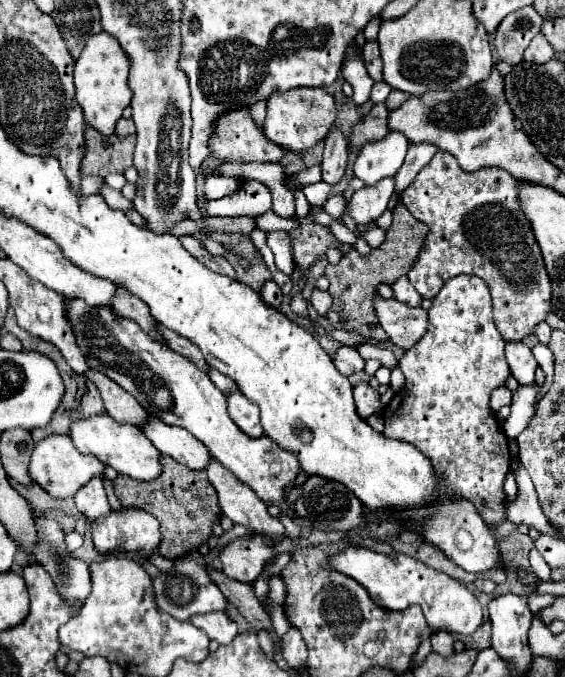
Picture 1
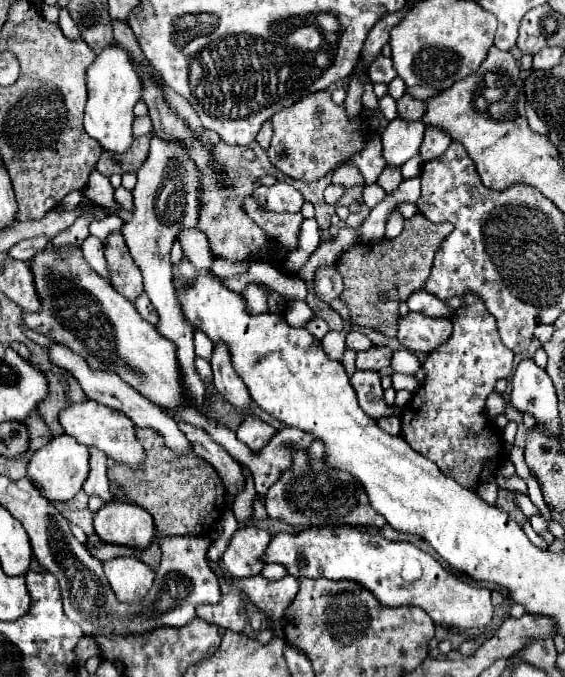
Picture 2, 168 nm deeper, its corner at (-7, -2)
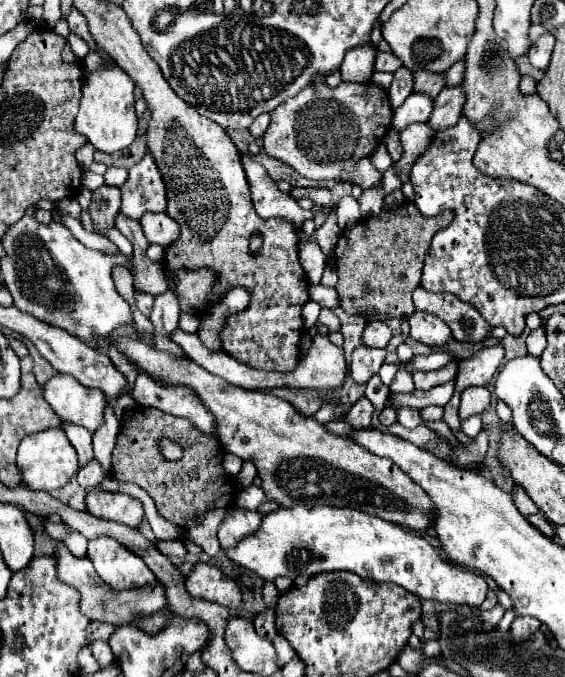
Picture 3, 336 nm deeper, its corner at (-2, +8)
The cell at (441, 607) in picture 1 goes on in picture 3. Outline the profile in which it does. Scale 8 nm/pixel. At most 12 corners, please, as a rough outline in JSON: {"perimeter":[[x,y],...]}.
{"perimeter":[[279,506],[225,556],[269,582],[347,570],[481,606],[487,584],[355,508]]}

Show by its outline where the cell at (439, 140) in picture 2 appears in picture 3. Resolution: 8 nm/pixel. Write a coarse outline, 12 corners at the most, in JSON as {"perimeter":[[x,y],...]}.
{"perimeter":[[461,84],[443,88],[429,120],[433,130],[451,128],[461,118]]}

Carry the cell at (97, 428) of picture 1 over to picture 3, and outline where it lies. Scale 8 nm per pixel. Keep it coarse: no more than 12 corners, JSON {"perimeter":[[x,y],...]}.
{"perimeter":[[55,374],[43,398],[63,422],[95,432],[105,396],[69,374]]}

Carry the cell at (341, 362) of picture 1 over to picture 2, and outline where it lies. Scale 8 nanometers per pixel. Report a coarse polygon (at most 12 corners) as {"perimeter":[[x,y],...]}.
{"perimeter":[[376,346],[358,352],[358,370],[384,372],[392,352]]}

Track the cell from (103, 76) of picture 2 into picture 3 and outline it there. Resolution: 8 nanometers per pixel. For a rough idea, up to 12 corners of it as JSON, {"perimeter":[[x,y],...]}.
{"perimeter":[[91,72],[75,130],[113,154],[137,136],[133,80]]}

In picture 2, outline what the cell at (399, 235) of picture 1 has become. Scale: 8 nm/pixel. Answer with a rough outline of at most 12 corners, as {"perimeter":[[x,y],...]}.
{"perimeter":[[420,212],[400,236],[356,244],[336,270],[350,322],[396,336],[454,230]]}

